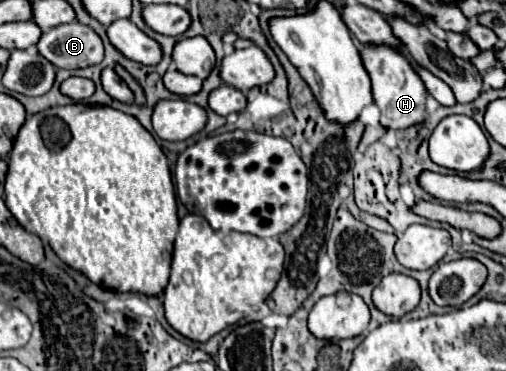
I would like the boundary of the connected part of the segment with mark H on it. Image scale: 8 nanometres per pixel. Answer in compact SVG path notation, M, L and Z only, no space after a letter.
M366 47L362 51L364 67L372 79L374 103L380 107L380 123L388 129L408 129L412 125L422 125L426 121L426 87L418 79L410 61L390 47Z

